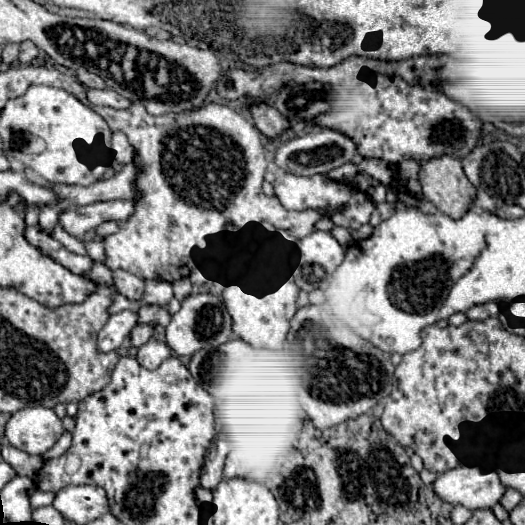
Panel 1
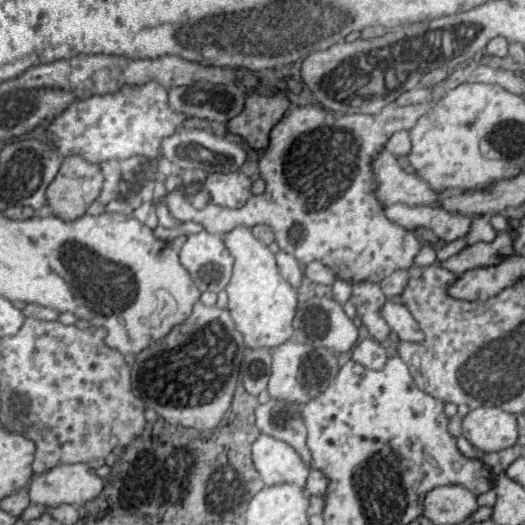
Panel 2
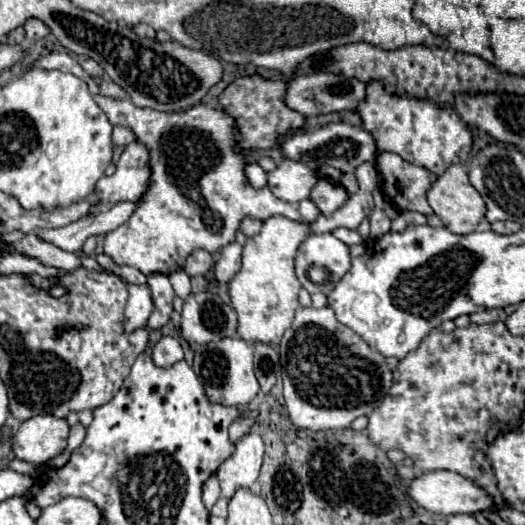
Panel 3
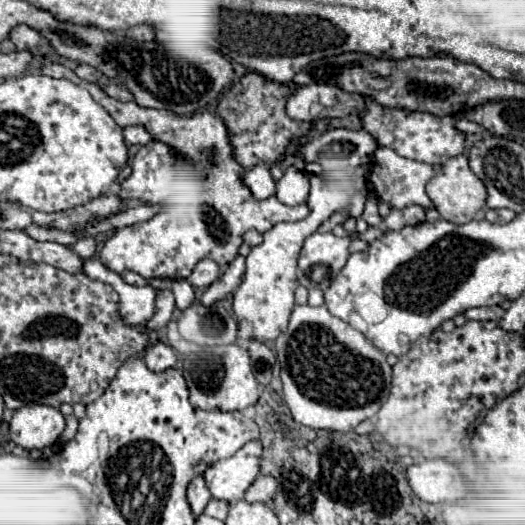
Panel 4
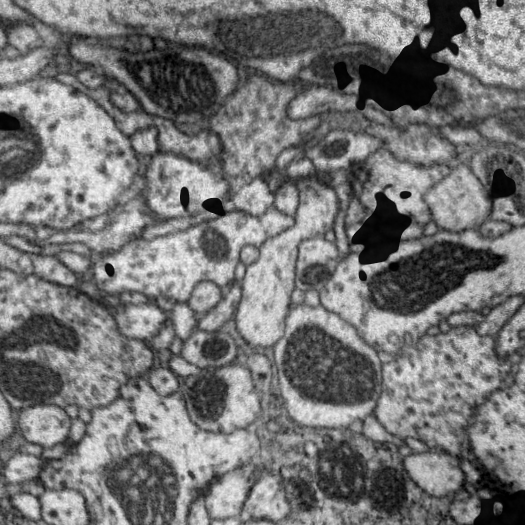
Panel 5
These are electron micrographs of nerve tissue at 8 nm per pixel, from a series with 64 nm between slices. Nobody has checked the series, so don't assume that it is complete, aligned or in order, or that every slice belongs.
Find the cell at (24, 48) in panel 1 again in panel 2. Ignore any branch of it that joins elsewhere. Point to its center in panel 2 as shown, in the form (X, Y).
(498, 47)

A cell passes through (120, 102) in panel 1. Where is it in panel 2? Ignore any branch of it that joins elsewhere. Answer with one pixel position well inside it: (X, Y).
(420, 95)

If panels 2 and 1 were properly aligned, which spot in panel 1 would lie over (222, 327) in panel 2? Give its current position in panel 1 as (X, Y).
(302, 327)

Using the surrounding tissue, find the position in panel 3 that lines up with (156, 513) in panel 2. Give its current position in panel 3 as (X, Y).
(350, 514)

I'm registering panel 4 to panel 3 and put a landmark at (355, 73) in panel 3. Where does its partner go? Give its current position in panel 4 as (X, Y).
(349, 83)

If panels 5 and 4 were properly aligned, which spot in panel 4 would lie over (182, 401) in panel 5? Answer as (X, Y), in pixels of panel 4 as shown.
(179, 379)

